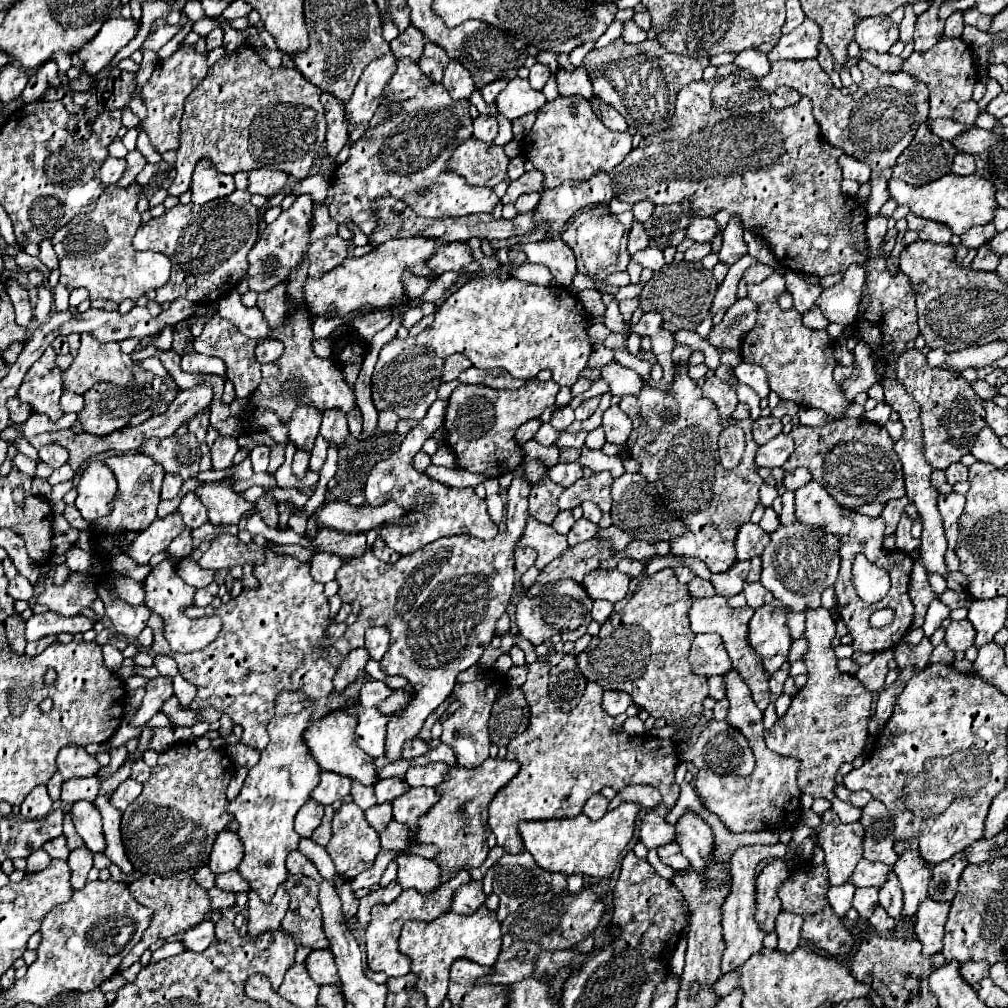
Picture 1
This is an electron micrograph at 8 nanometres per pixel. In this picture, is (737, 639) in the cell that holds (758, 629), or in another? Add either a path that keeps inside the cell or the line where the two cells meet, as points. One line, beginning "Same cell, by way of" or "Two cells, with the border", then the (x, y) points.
Two cells, with the border (755, 610), (749, 624), (749, 642), (757, 651), (757, 654), (760, 655), (765, 672), (770, 675)

